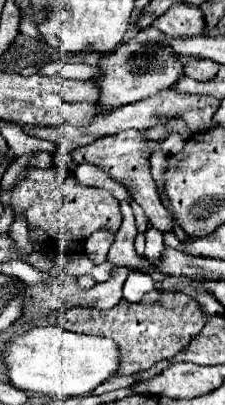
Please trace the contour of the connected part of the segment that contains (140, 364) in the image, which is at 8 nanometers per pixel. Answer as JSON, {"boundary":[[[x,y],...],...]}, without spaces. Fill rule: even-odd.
{"boundary":[[[154,289],[147,292],[136,304],[120,300],[110,310],[70,308],[68,312],[58,316],[58,326],[68,332],[112,338],[122,352],[122,372],[118,372],[118,376],[124,376],[148,370],[160,360],[174,358],[180,350],[188,346],[188,342],[196,334],[200,334],[206,320],[208,316],[204,316],[196,302],[186,294],[159,292]]]}

